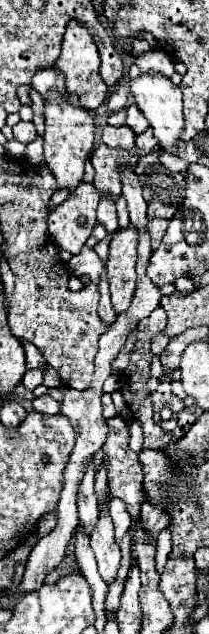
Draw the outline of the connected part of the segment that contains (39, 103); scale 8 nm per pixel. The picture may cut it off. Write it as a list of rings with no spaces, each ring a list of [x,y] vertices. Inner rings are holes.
[[[29,90],[29,98],[31,98],[31,108],[33,108],[33,124],[37,128],[37,134],[41,136],[45,130],[43,124],[43,98],[41,94],[37,94],[37,90]]]

